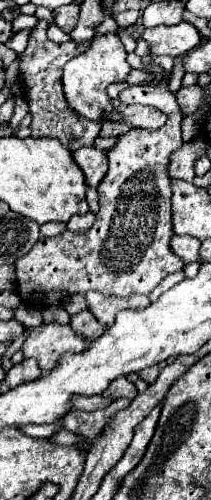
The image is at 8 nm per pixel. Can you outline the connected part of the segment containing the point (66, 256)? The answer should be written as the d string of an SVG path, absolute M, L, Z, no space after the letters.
M167 81L131 85L119 93L119 99L124 104L141 104L167 111L169 119L157 131L131 129L117 139L109 153L109 171L97 187L101 209L89 231L65 231L57 237L39 237L39 243L17 259L17 293L27 305L43 309L45 305L61 303L75 293L87 293L91 289L113 297L149 295L161 279L181 271L185 265L169 247L173 237L169 155L183 145L183 113L173 93L169 93Z

